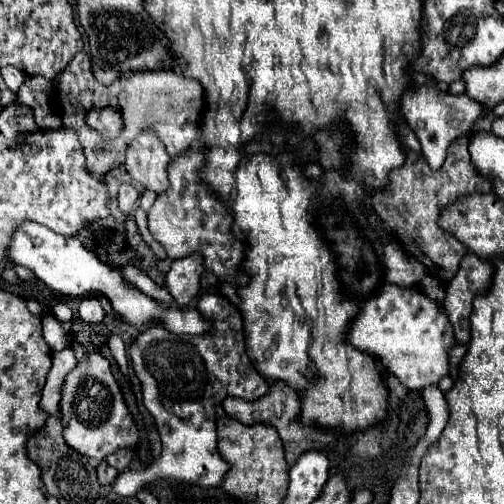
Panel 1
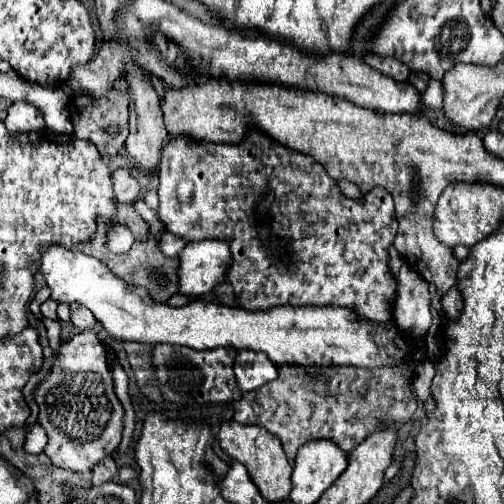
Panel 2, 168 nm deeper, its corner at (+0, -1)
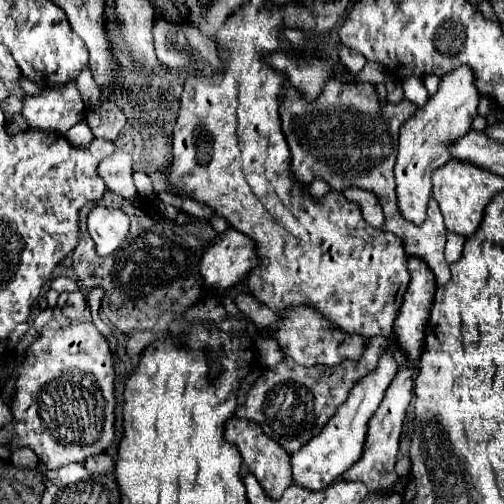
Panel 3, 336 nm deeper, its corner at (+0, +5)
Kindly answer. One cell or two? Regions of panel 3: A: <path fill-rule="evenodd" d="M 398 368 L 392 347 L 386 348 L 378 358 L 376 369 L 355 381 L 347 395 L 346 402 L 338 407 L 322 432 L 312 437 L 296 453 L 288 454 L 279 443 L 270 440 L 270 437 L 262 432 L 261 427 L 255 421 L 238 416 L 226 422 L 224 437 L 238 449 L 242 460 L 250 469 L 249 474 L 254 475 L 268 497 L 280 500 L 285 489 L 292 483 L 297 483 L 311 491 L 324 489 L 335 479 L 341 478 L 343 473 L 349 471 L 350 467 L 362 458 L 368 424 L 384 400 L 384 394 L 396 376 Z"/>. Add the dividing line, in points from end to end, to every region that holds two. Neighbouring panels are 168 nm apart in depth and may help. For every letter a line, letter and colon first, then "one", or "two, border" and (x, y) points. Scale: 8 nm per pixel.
A: two, border (291, 454), (290, 465), (293, 482)

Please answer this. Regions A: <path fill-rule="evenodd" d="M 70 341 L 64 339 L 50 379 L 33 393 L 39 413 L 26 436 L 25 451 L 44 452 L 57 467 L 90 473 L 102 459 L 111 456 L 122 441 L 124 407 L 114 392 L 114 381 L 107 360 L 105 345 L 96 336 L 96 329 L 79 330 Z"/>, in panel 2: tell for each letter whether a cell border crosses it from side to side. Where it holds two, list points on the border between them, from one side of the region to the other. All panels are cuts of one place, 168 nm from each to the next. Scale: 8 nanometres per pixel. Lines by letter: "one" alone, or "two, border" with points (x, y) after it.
A: two, border (37, 419), (48, 437), (43, 451)

